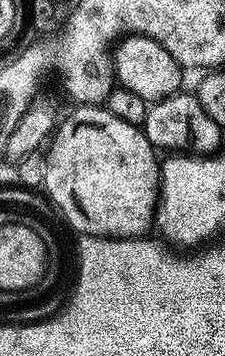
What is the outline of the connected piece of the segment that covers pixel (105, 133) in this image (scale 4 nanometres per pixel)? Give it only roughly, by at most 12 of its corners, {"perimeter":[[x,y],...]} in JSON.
{"perimeter":[[104,105],[47,147],[43,191],[81,235],[154,226],[158,152]]}

